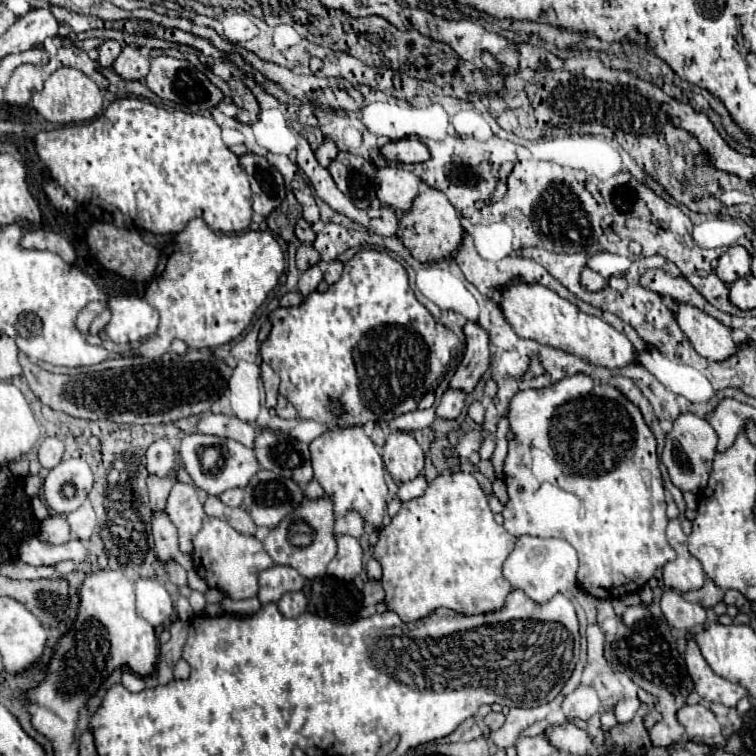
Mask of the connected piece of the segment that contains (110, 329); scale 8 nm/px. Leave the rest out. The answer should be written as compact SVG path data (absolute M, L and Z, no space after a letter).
M138 295L110 297L110 311L112 319L104 333L118 345L142 341L158 329L158 311Z

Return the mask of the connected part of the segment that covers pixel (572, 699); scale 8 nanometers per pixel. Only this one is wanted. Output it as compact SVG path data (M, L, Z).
M580 685L576 691L566 695L562 703L562 711L568 719L582 719L588 721L594 713L600 711L600 699L592 687Z

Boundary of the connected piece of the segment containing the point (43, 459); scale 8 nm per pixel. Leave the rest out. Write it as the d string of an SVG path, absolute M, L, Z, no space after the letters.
M56 437L44 439L38 449L38 459L44 469L54 469L62 461L62 455L64 455L64 443Z

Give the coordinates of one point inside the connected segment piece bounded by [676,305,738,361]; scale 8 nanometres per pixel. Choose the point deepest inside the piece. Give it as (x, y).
(713, 341)

